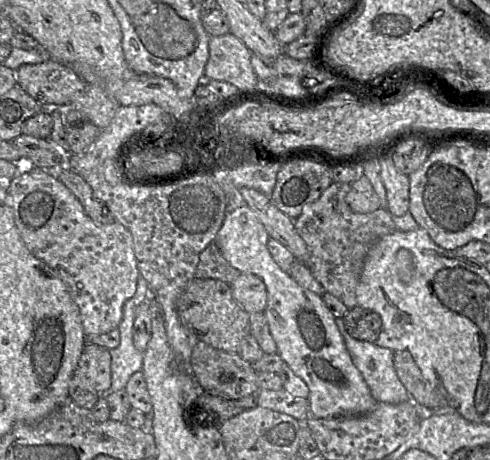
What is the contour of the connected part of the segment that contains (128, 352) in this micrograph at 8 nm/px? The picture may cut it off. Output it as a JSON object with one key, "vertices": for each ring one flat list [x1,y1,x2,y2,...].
{"vertices":[[140,275,134,296,128,299,123,307,122,320,118,326,120,342,116,348,110,349,111,385,100,393,100,397,124,389,130,377,142,370,144,352,137,350,133,344,133,325,136,308,149,298,149,286]]}

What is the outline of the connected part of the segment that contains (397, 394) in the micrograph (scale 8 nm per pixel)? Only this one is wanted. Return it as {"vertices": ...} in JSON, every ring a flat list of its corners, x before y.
{"vertices":[[342,318,335,319,354,366,361,372,372,397,378,403,399,404,410,395,399,380,394,368,394,351,376,343,352,338]]}

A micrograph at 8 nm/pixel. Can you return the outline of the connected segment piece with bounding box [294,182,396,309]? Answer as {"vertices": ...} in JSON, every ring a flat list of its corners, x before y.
{"vertices":[[333,182,316,201,306,205,294,220,296,231,308,248,308,263,305,264,324,290,341,300,348,309,358,306,356,287,369,250,379,239,396,230,393,216,386,208,365,214,353,212,345,200,350,189,350,183]]}

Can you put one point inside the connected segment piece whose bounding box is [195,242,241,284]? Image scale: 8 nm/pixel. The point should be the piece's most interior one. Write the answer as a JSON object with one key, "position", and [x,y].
{"position":[212,265]}

